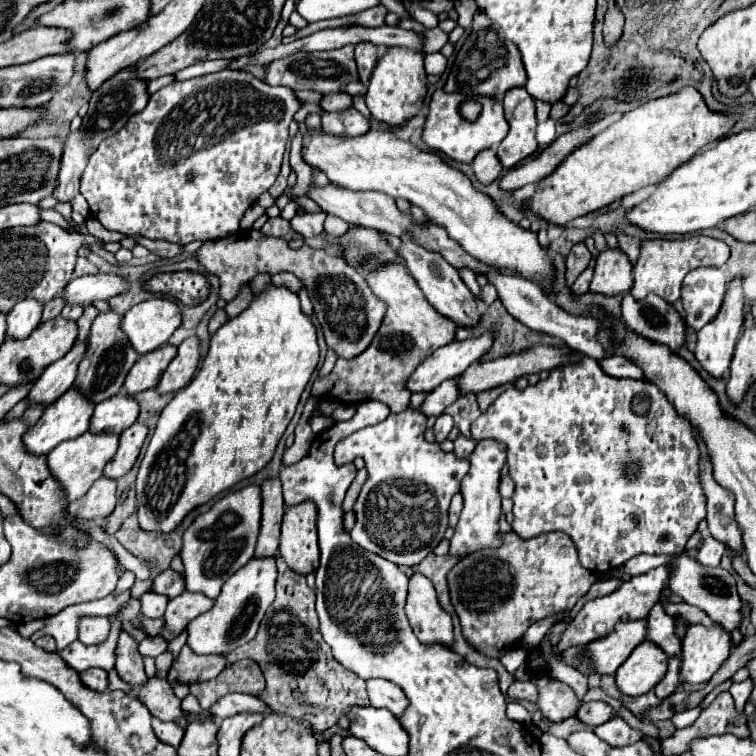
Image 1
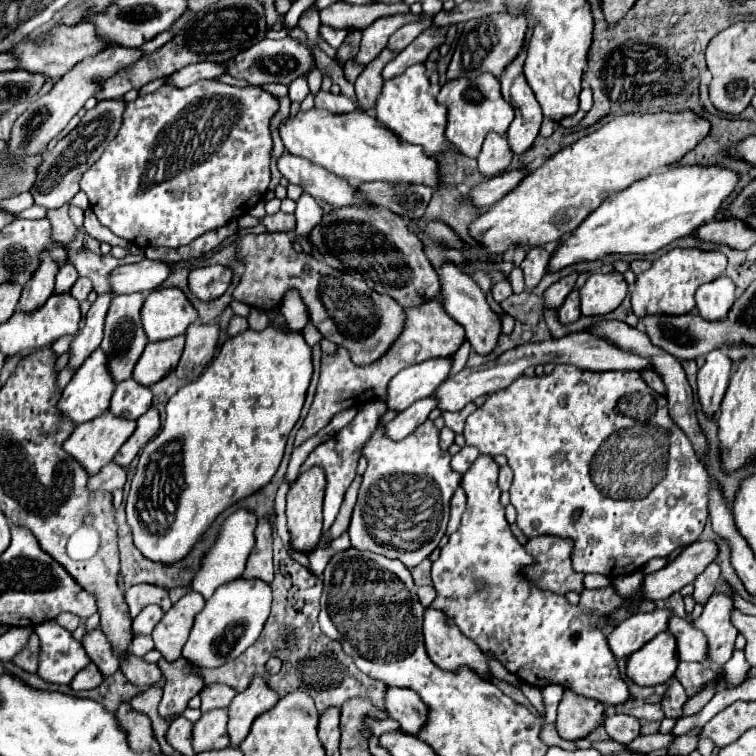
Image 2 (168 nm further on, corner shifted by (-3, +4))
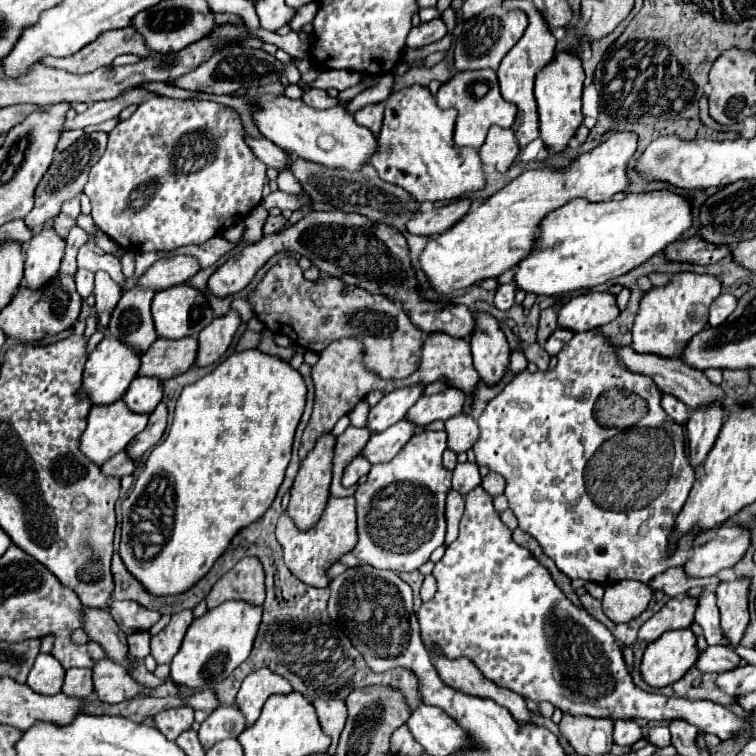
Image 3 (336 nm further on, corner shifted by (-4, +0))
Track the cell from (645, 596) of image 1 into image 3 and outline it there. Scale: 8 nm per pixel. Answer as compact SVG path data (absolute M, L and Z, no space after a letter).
M723 524L713 540L693 548L693 556L685 562L685 570L695 578L715 576L723 568L735 566L747 552L749 544L751 534L747 528L737 524Z

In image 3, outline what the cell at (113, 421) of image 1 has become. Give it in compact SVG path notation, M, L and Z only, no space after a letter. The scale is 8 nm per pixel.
M137 376L123 396L125 404L133 412L141 414L151 414L153 408L161 402L161 398L163 398L163 382L153 376Z

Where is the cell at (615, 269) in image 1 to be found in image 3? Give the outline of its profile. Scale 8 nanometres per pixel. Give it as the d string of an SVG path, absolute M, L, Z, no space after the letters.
M589 292L571 298L561 310L557 324L571 332L587 332L599 328L619 316L615 296L609 292Z

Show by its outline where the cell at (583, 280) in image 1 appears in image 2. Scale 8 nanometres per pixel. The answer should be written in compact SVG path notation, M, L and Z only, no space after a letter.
M574 288L574 290L572 290L568 296L566 296L564 304L558 308L560 322L568 324L568 322L574 322L574 320L578 320L578 318L580 318L580 308L578 308L578 294L580 294L580 290L578 290L578 288Z

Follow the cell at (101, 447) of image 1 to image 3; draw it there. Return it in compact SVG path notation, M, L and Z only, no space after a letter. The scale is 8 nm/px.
M123 400L107 404L107 408L91 408L87 418L87 430L81 436L81 452L101 466L107 458L125 450L125 446L147 426L147 418L149 418L147 414L131 412Z

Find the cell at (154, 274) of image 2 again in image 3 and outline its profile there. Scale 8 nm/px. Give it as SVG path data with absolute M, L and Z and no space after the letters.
M171 256L157 260L137 282L155 290L165 290L175 284L183 284L201 270L201 264L191 256Z

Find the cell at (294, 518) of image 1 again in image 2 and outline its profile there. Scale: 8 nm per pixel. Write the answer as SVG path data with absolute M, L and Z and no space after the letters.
M312 468L304 472L288 492L288 532L292 538L292 546L298 552L310 554L320 544L324 488L324 472L320 468Z

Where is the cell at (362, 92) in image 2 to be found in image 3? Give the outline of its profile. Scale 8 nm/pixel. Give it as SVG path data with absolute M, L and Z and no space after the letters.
M369 104L369 106L365 106L363 110L359 110L355 114L355 122L361 124L361 126L371 128L371 132L375 132L375 136L379 136L381 120L383 120L383 110L385 110L383 104Z

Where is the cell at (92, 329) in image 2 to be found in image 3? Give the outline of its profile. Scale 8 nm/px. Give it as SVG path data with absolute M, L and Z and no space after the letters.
M103 270L95 272L95 310L99 316L99 328L105 328L109 324L109 316L113 312L113 308L117 306L119 298L121 298L121 286L117 286L111 276Z

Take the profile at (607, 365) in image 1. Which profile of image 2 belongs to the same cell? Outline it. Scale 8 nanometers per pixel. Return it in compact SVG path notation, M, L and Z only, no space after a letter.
M646 370L646 372L640 372L640 374L642 374L642 380L644 380L652 390L656 390L658 394L664 394L664 392L666 392L664 382L660 380L660 376L658 376L654 370Z

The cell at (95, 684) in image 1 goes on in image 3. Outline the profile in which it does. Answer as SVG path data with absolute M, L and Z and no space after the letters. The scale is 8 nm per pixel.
M71 668L71 670L67 670L61 692L67 694L67 696L77 696L77 698L91 696L93 694L91 670L87 670L87 668Z

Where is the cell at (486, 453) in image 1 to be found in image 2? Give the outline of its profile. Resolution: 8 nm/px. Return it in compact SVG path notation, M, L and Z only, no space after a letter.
M480 454L462 478L468 506L462 514L460 528L450 534L448 544L440 550L440 558L432 564L432 582L438 592L432 606L452 616L460 632L474 640L482 652L492 652L508 672L516 674L520 680L532 686L568 684L570 690L586 698L600 700L608 706L626 702L630 698L628 688L620 678L614 654L610 652L606 642L606 634L596 628L592 614L582 612L578 606L570 606L564 596L540 590L528 580L522 580L520 568L532 564L532 556L522 548L522 544L518 544L504 518L504 506L500 504L498 470L500 466L494 462L492 456Z

